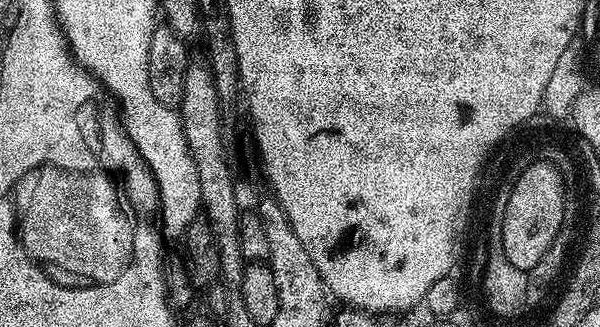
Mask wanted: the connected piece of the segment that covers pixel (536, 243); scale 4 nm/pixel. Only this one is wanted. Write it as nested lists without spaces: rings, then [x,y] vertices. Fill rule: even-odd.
[[[549,162],[531,163],[520,173],[519,187],[515,187],[515,195],[511,195],[511,207],[507,207],[501,236],[505,257],[509,257],[513,265],[531,267],[531,263],[547,251],[547,243],[553,241],[555,227],[559,227],[561,217],[559,178],[563,174],[554,163]]]

